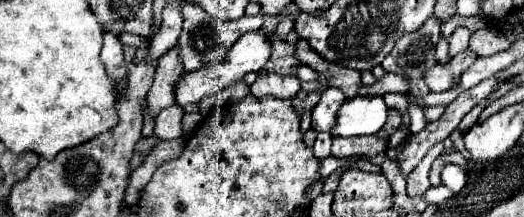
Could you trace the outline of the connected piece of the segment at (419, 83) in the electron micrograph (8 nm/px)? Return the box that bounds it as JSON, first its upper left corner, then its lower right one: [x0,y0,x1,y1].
[381,18,441,96]

